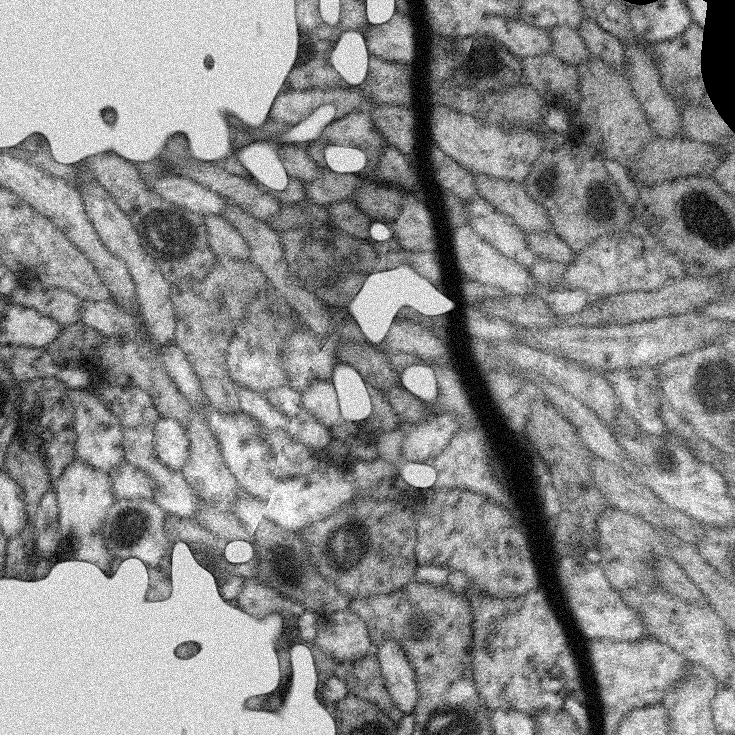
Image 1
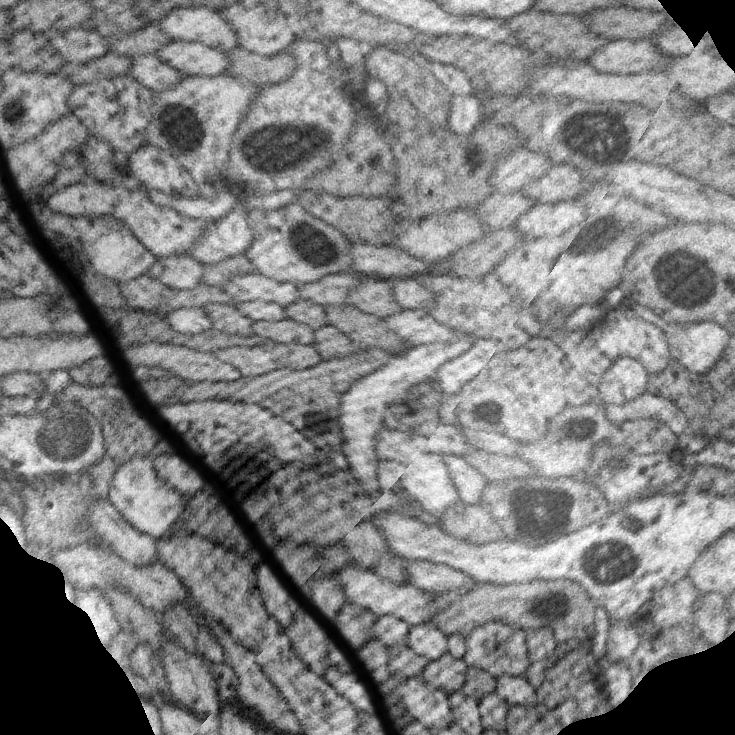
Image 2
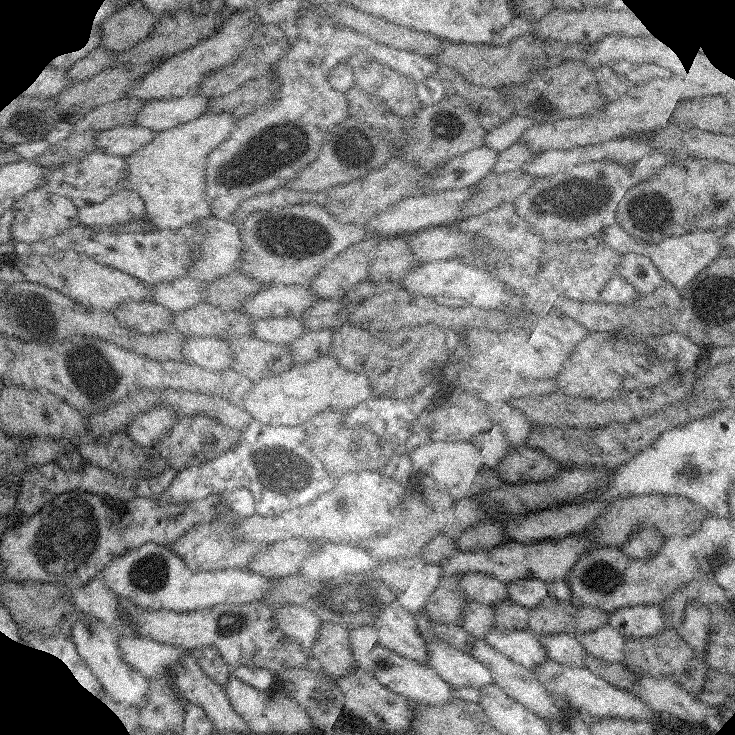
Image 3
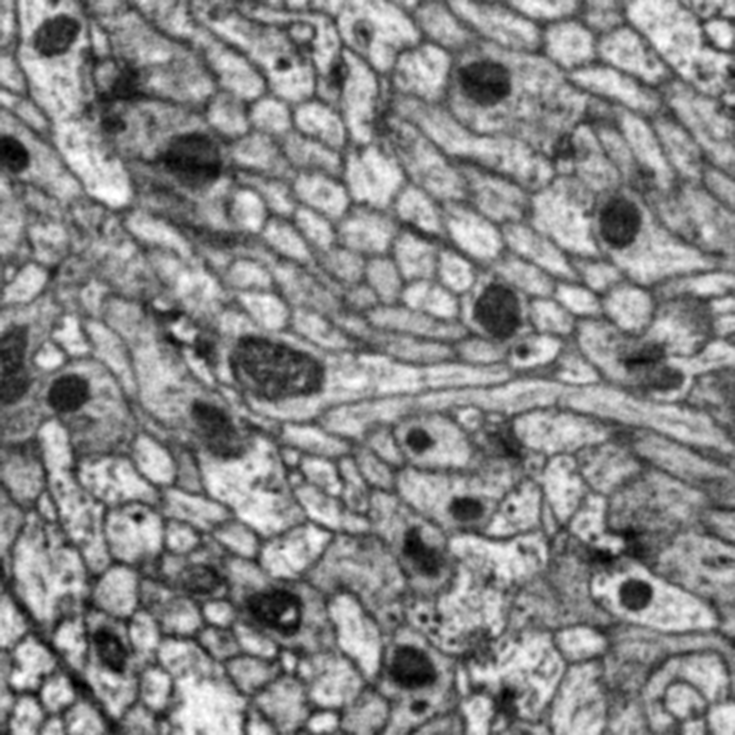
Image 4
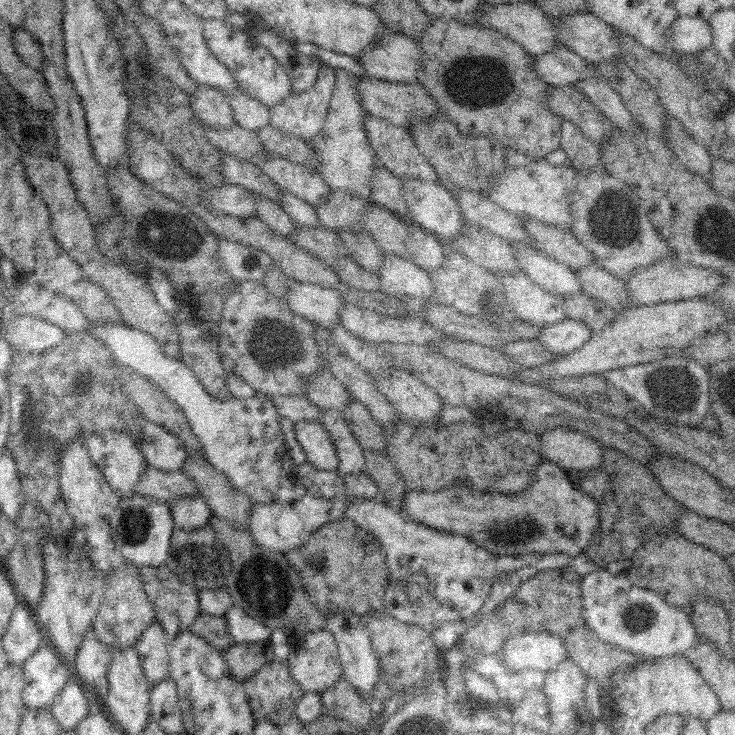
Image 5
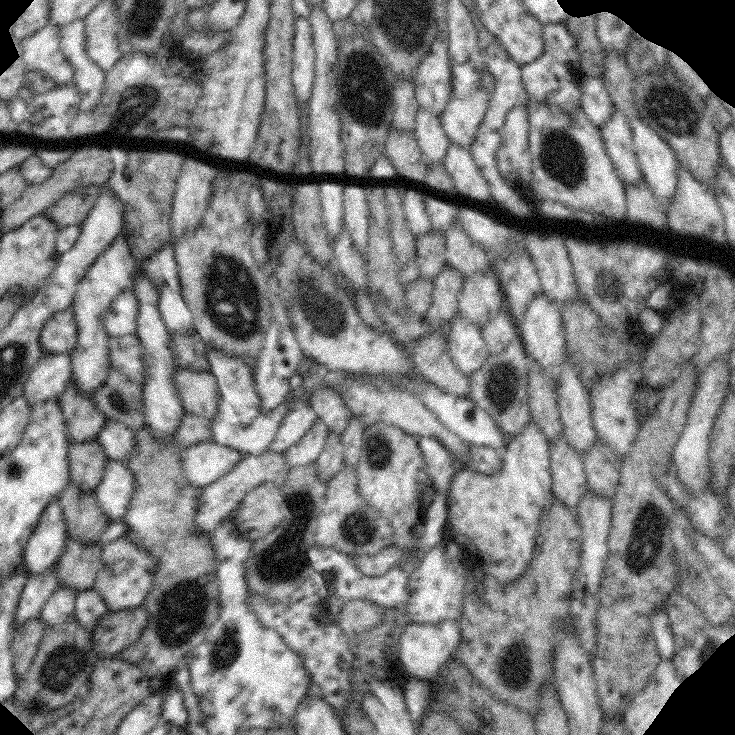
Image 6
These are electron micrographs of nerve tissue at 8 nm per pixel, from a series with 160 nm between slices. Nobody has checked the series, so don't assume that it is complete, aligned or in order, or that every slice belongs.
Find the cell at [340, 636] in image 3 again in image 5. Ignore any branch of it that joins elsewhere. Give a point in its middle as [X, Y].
[126, 612]

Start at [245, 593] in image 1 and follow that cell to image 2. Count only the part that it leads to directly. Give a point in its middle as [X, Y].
[429, 640]

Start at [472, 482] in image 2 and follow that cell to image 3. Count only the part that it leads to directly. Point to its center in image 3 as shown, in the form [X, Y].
[518, 426]

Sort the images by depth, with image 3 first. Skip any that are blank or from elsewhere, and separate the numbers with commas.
3, 2, 6, 4, 5, 1

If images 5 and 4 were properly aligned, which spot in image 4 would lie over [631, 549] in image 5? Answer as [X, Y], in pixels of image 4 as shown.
[623, 529]

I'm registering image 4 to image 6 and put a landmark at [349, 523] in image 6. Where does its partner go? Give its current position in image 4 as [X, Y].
[464, 520]

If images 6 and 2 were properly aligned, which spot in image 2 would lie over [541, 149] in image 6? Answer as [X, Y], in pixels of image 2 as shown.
[174, 144]

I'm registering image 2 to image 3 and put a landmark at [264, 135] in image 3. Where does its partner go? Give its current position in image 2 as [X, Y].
[303, 125]

